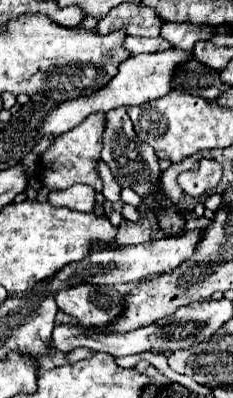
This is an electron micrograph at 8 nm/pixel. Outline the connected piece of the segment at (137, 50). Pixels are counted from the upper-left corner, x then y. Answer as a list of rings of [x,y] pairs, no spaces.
[[[127,36],[123,40],[123,48],[131,52],[131,56],[141,54],[141,52],[161,52],[161,50],[169,50],[171,44],[167,40],[163,40],[161,36],[157,38],[143,38],[143,36]]]

